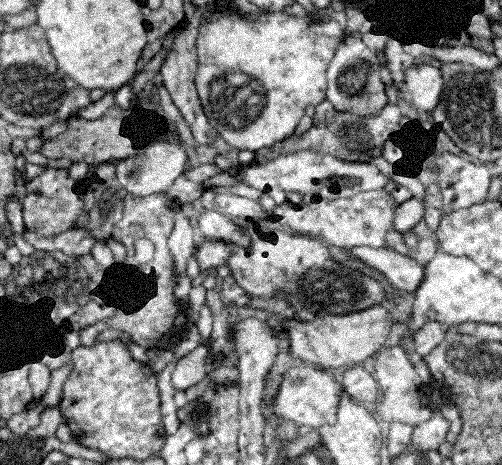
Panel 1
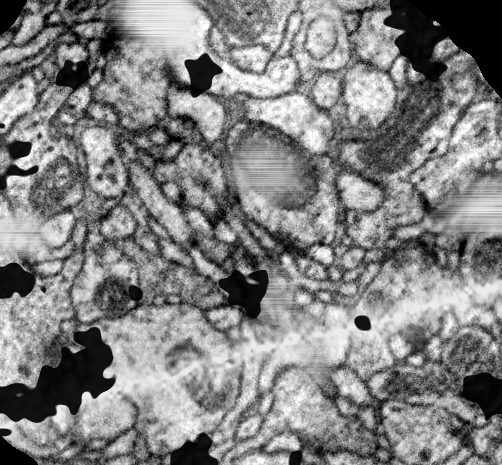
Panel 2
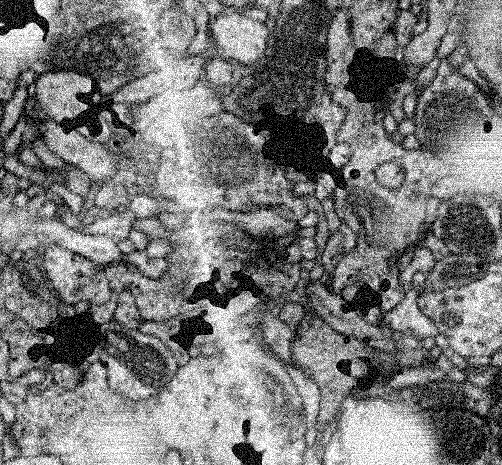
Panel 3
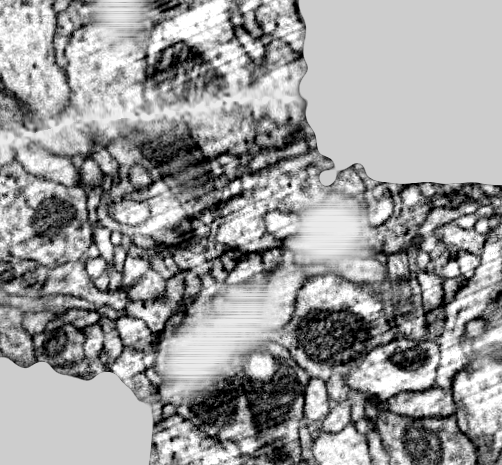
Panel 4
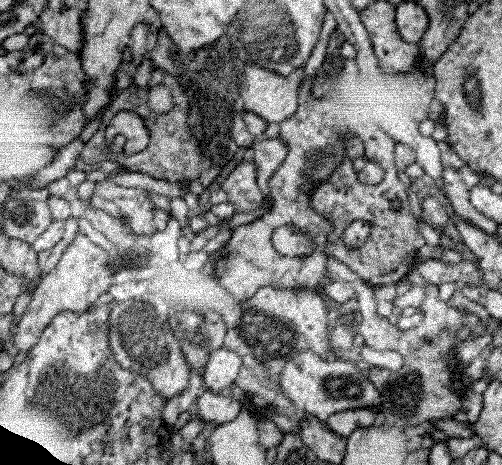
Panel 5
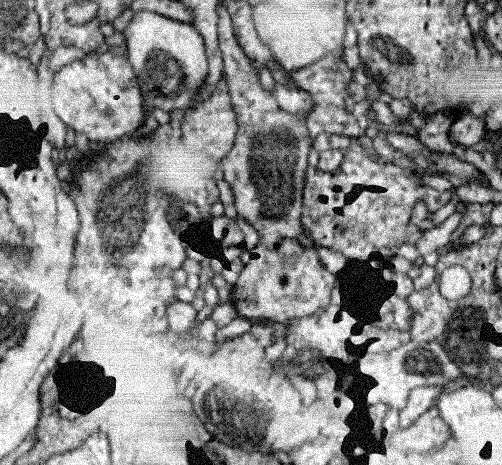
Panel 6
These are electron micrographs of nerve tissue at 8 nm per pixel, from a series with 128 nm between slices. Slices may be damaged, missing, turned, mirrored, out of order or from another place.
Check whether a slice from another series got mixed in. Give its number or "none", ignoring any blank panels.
none

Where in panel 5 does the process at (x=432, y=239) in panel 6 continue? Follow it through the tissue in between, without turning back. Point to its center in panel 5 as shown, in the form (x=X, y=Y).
(x=416, y=295)

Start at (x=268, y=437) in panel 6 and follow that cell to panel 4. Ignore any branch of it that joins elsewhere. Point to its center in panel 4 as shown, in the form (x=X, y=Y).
(x=214, y=398)

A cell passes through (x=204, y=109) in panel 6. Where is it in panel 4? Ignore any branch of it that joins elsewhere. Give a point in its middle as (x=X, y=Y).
(x=216, y=132)

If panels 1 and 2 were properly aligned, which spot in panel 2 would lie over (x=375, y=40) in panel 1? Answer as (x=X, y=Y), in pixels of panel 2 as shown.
(x=62, y=304)

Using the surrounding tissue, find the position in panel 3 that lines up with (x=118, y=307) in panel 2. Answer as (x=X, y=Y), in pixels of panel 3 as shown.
(x=161, y=379)

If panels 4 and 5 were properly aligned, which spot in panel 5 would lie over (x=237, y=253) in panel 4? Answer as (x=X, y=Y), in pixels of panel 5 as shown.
(x=217, y=208)

